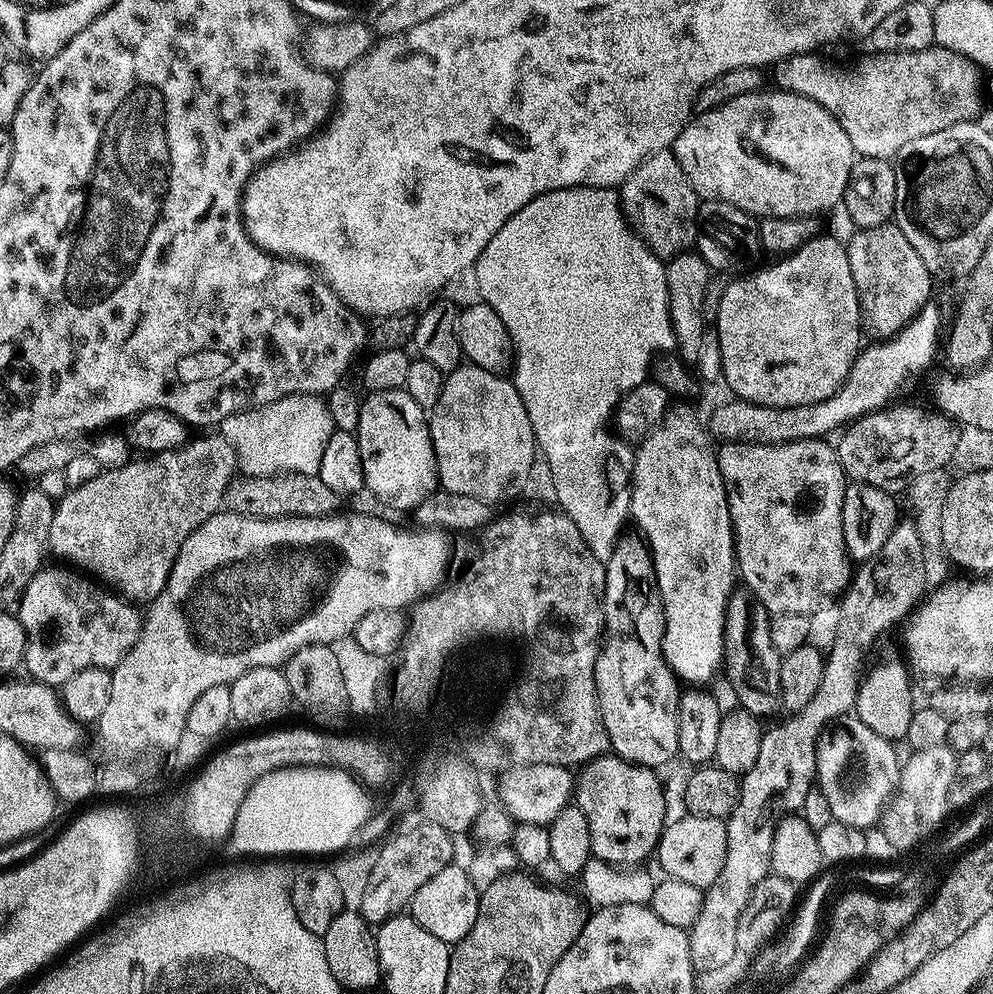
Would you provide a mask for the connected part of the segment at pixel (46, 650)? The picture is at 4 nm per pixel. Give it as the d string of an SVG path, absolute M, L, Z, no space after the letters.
M41 567L40 571L34 574L18 601L18 615L28 639L23 667L28 668L35 681L49 686L63 686L70 678L74 678L74 674L78 674L78 670L115 668L122 657L135 646L136 639L140 636L141 613L136 613L139 611L129 601L105 590L99 583L93 582L87 575L71 567L48 567Z

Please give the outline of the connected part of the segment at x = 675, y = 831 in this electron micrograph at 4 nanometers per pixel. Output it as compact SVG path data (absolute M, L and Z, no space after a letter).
M689 814L665 827L660 834L660 843L656 845L654 856L655 859L660 859L660 868L665 877L678 882L690 882L690 886L707 890L714 878L718 878L726 862L727 837L728 826L725 821Z

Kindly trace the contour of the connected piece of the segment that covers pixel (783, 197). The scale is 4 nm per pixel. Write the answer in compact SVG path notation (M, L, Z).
M761 90L750 94L742 94L738 98L730 98L730 102L722 102L722 106L714 106L710 110L693 115L692 119L688 121L688 125L682 130L682 134L678 134L674 145L678 166L682 166L682 174L686 174L690 186L701 201L721 200L722 202L730 202L734 206L745 208L746 211L757 218L807 216L816 214L816 211L822 208L830 208L834 204L839 205L848 185L848 179L852 173L852 165L854 163L852 143L850 138L846 138L846 130L842 130L842 126L837 120L825 108L818 106L818 102L793 92L785 92L783 90L768 91Z

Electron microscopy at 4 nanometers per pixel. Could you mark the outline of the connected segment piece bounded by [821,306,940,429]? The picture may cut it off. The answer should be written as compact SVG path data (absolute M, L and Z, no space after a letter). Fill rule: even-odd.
M932 306L925 308L897 336L883 342L872 342L869 348L867 345L857 355L852 363L852 369L848 371L848 377L844 380L844 385L836 391L835 395L821 404L821 417L824 424L835 429L839 427L839 420L842 420L847 426L852 423L848 416L853 420L859 420L861 416L885 407L891 401L888 399L895 394L896 387L907 378L908 372L916 372L931 362L932 355L938 352L936 327L940 324L940 316L934 308Z

